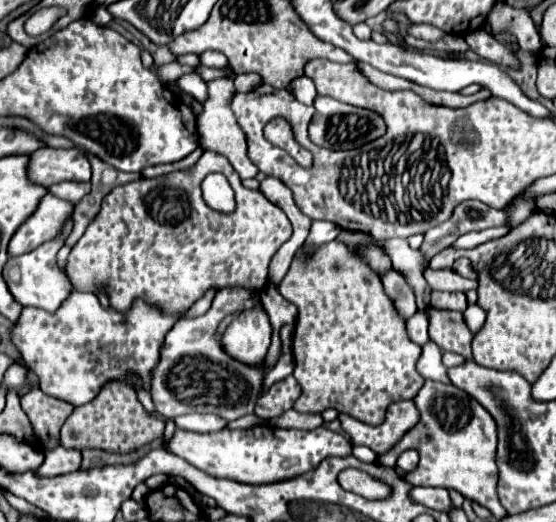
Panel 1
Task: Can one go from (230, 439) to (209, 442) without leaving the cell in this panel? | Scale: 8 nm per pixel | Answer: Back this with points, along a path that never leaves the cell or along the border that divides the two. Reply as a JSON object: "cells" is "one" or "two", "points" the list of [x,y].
{"cells":"one","points":[[219,437]]}

